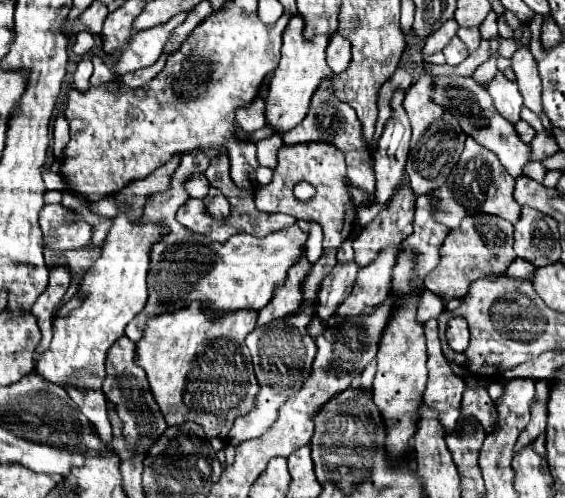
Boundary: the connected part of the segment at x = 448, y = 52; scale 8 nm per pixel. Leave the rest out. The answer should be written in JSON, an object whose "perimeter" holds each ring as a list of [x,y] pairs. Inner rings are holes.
{"perimeter":[[[452,37],[452,41],[444,49],[444,55],[446,55],[448,65],[458,65],[468,57],[468,51],[466,51],[466,45],[458,37]]]}

